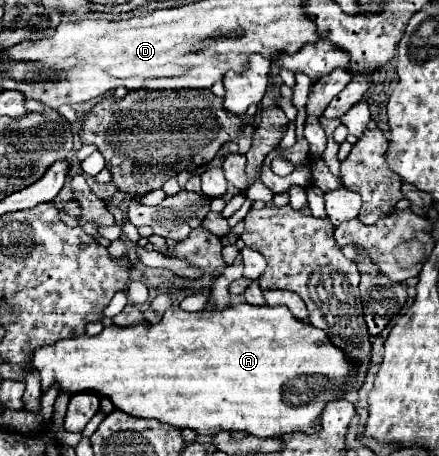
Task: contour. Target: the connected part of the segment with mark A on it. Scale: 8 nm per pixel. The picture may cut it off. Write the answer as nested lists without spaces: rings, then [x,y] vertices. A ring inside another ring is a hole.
[[[172,305],[156,325],[136,327],[104,327],[96,337],[80,335],[74,339],[58,341],[50,347],[34,351],[30,371],[38,371],[42,377],[42,393],[58,383],[60,393],[98,393],[108,397],[112,405],[132,417],[156,419],[160,423],[192,429],[198,435],[216,435],[218,431],[244,431],[256,437],[280,437],[286,433],[302,431],[316,433],[320,423],[322,405],[290,405],[282,389],[290,379],[320,375],[326,379],[344,379],[350,371],[350,361],[336,349],[326,333],[306,325],[292,317],[286,307],[254,307],[254,305],[230,305],[222,311],[188,313],[178,305]]]

